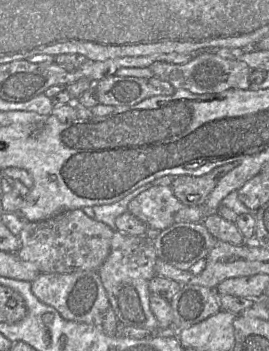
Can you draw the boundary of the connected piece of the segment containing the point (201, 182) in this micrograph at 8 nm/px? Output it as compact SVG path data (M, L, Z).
M228 163L214 168L203 176L183 175L174 177L170 187L175 197L184 206L204 206L220 177L235 166L235 163Z

